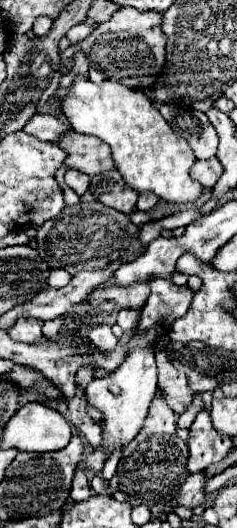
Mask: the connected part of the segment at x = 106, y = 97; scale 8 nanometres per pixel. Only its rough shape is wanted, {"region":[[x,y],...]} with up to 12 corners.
{"region":[[75,76],[61,110],[133,190],[195,202],[197,160],[143,90]]}

